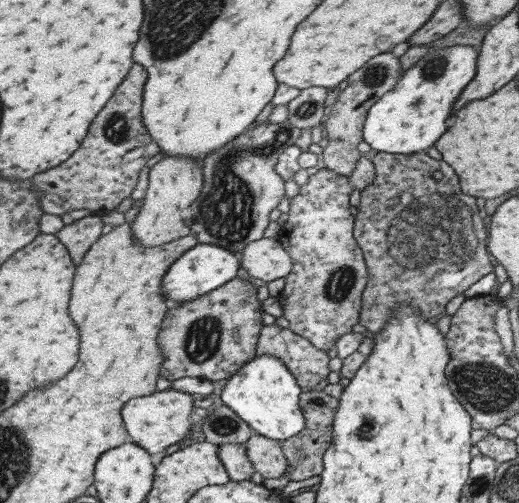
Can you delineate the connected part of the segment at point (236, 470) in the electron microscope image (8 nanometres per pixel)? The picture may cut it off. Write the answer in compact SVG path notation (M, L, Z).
M222 443L218 446L220 460L223 461L224 468L227 469L230 481L250 481L255 468L248 458L245 443Z

